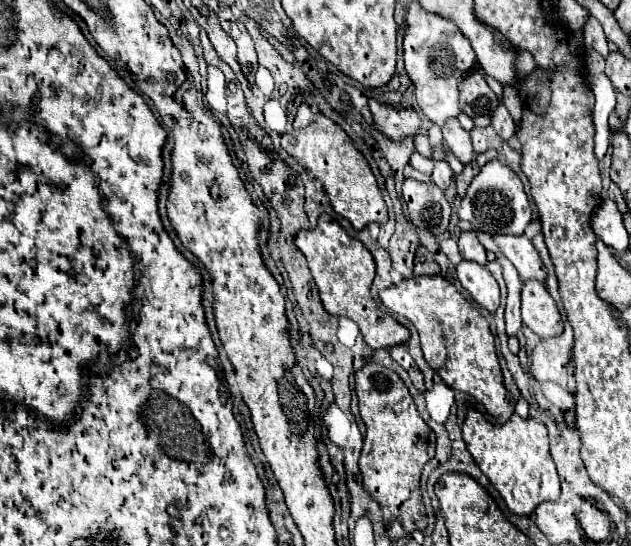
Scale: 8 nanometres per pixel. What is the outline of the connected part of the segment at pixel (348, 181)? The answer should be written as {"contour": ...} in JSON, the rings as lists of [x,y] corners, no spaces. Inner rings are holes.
{"contour":[[[302,104],[298,108],[292,126],[292,132],[282,134],[282,148],[292,158],[302,162],[308,172],[314,174],[314,178],[322,184],[326,196],[330,198],[334,212],[350,220],[354,230],[362,230],[370,222],[384,224],[388,220],[388,210],[378,190],[376,178],[370,172],[366,158],[356,150],[348,134],[324,114],[312,112],[308,104]]]}

